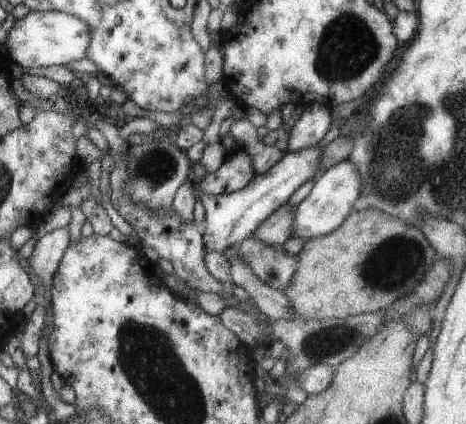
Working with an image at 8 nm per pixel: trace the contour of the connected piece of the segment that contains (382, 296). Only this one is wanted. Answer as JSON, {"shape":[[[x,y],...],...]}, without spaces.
{"shape":[[[355,208],[339,229],[328,236],[309,240],[298,253],[295,274],[283,290],[291,306],[291,315],[303,320],[346,318],[380,310],[410,296],[437,263],[438,255],[426,239],[426,235],[416,226],[410,228],[385,212]]]}

